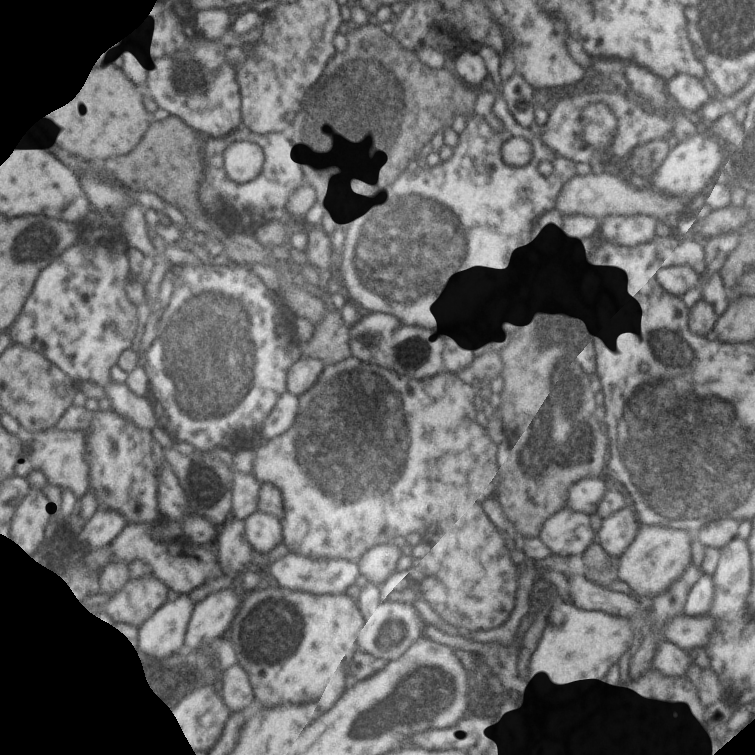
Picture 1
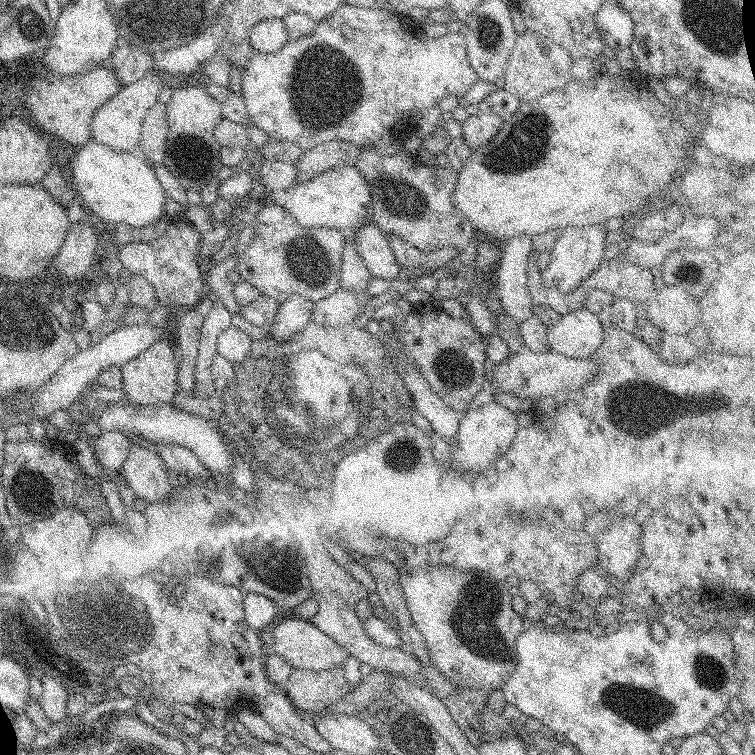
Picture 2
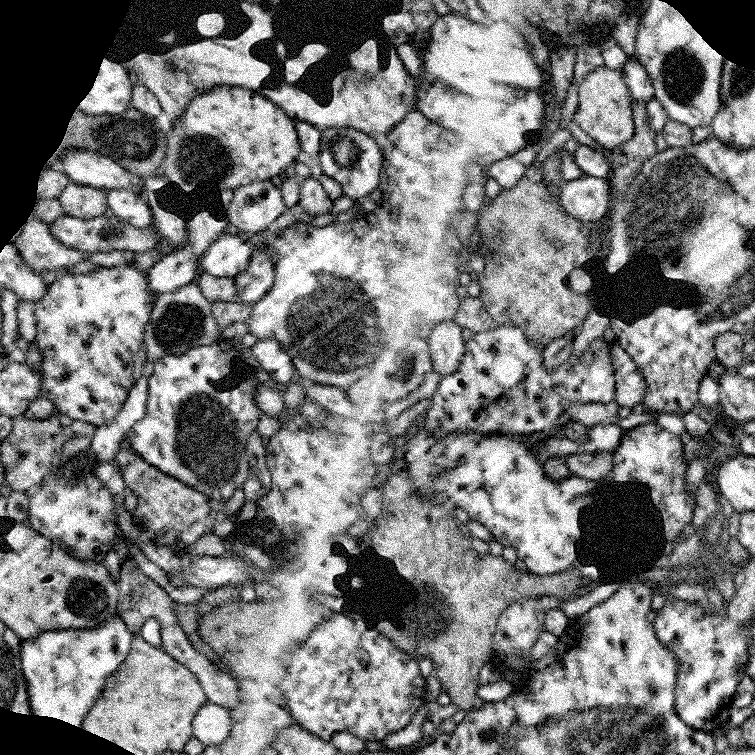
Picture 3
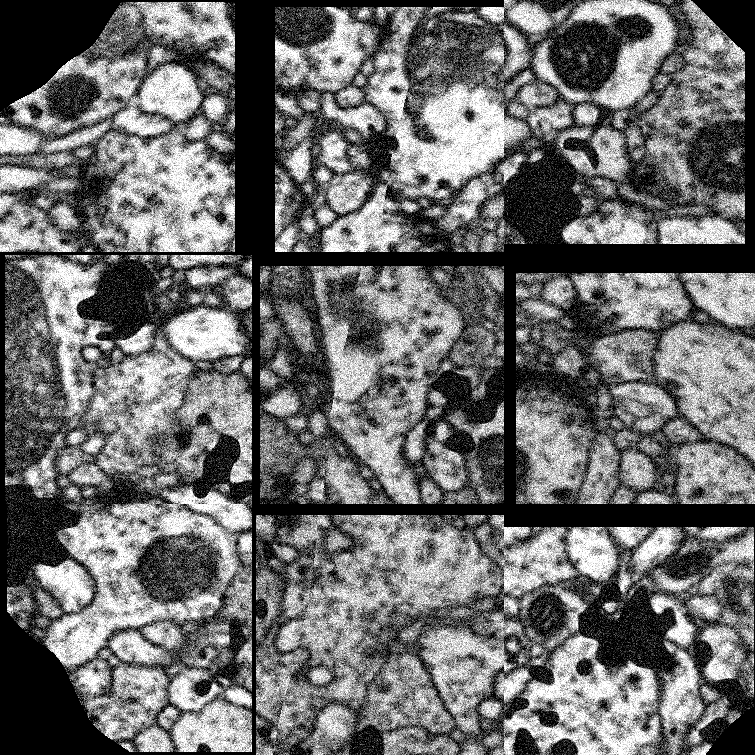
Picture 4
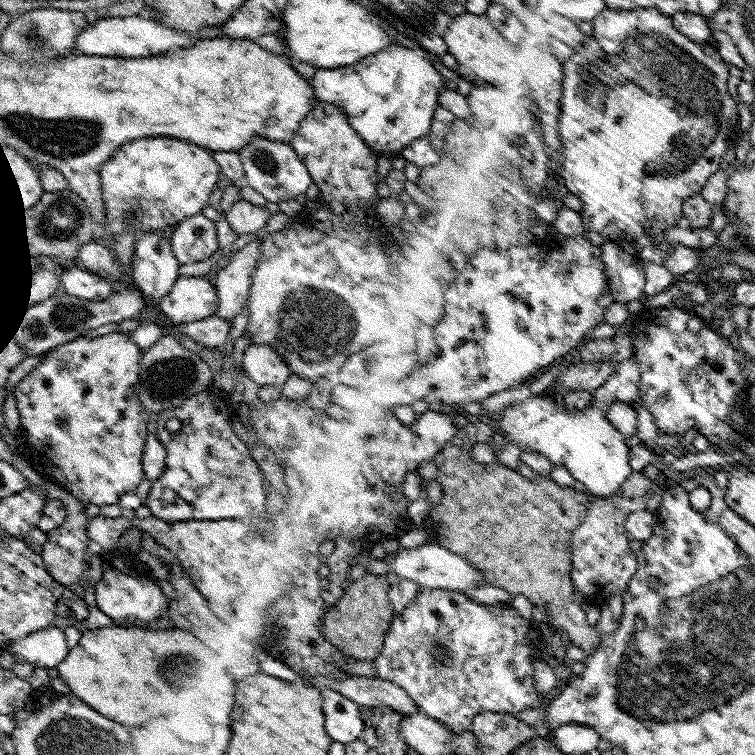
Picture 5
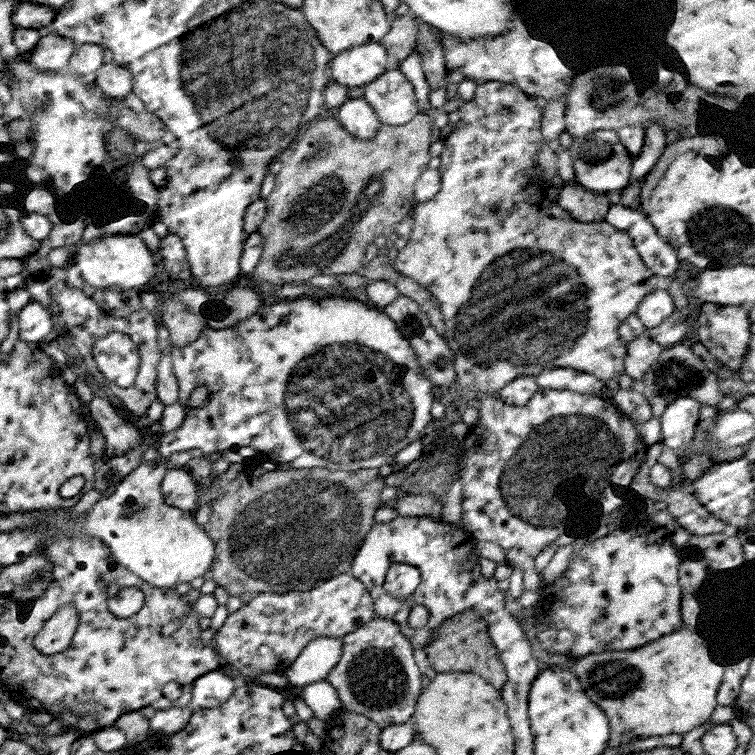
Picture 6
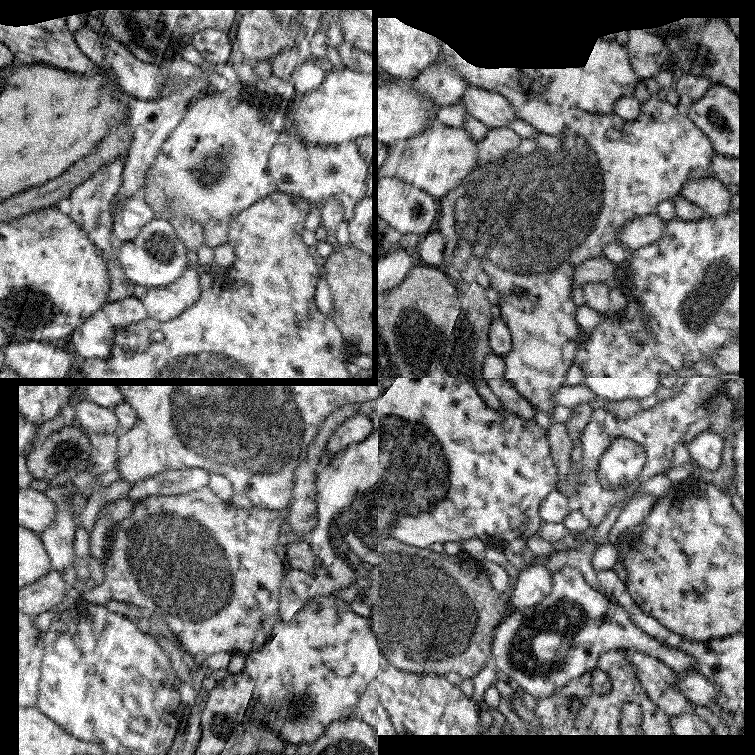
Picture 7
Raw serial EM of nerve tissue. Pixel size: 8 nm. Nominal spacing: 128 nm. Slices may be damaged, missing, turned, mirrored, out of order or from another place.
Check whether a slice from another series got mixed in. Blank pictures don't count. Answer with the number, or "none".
2

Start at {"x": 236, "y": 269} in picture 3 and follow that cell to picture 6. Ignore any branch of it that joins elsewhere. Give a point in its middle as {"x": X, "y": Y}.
{"x": 657, "y": 305}

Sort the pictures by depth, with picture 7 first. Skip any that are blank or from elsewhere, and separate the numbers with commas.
7, 6, 1, 3, 5, 4

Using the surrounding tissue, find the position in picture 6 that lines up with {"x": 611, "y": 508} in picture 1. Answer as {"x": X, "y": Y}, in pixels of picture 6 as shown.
{"x": 347, "y": 84}

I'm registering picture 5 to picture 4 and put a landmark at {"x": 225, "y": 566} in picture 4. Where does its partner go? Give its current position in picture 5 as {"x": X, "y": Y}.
{"x": 410, "y": 611}

